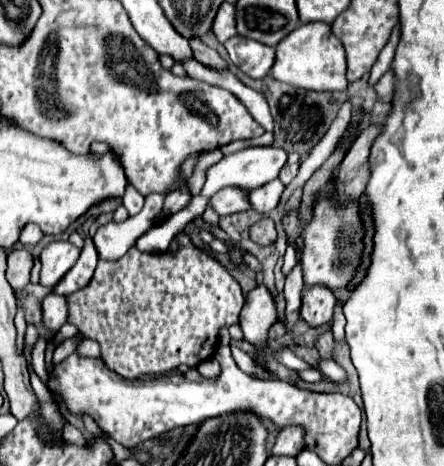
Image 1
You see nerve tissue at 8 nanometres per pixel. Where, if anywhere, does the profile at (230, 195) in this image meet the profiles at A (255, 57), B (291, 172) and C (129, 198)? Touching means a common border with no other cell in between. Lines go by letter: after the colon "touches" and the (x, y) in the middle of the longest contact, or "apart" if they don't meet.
A: apart
B: apart
C: apart

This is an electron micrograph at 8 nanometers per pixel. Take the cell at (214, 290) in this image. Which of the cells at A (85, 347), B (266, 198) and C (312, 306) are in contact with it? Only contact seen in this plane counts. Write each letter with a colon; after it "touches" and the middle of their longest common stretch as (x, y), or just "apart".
A: touches (96, 343)
B: apart
C: apart

